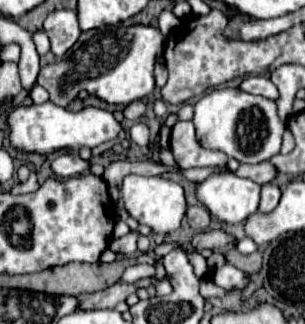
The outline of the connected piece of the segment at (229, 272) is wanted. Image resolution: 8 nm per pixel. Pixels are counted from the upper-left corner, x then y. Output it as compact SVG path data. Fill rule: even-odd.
M226 263L224 267L220 267L216 273L214 273L214 283L220 285L222 289L226 291L232 291L232 289L244 289L248 283L252 283L252 275L244 273L242 269Z

